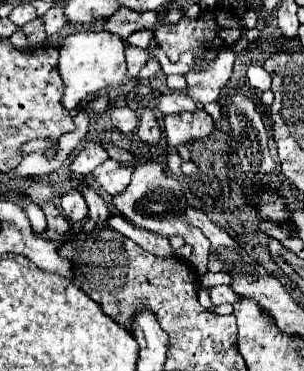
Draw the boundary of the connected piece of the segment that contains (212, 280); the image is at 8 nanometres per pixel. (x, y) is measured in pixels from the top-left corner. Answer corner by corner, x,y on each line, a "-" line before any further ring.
206,272
202,278
204,286
218,286
218,284
232,284
232,276
228,272

